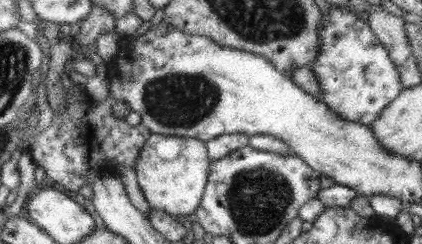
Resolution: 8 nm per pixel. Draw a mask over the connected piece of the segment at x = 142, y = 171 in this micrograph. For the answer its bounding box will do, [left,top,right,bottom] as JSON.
[133,134,210,216]

